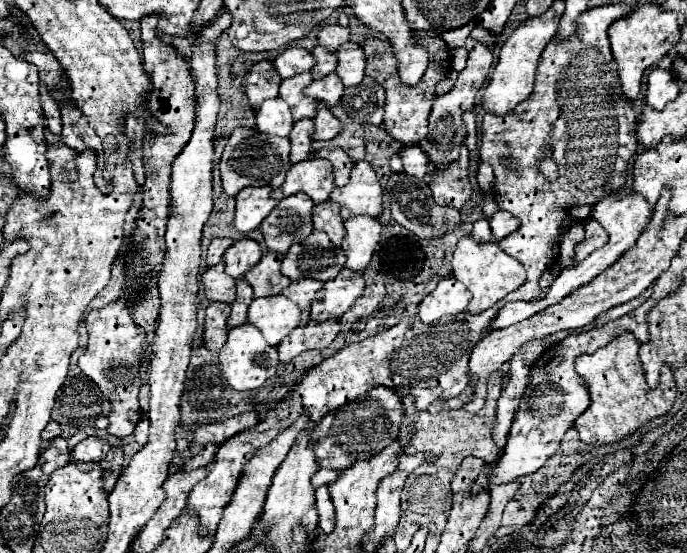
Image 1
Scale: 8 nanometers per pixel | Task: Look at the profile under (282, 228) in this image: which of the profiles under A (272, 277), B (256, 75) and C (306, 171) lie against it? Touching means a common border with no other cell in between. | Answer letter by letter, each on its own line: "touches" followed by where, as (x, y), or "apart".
A: touches (276, 251)
B: apart
C: touches (299, 192)

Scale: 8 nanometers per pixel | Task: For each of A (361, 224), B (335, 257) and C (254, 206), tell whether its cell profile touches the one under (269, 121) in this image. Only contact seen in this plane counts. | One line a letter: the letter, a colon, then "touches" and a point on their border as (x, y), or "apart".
A: apart
B: apart
C: apart

